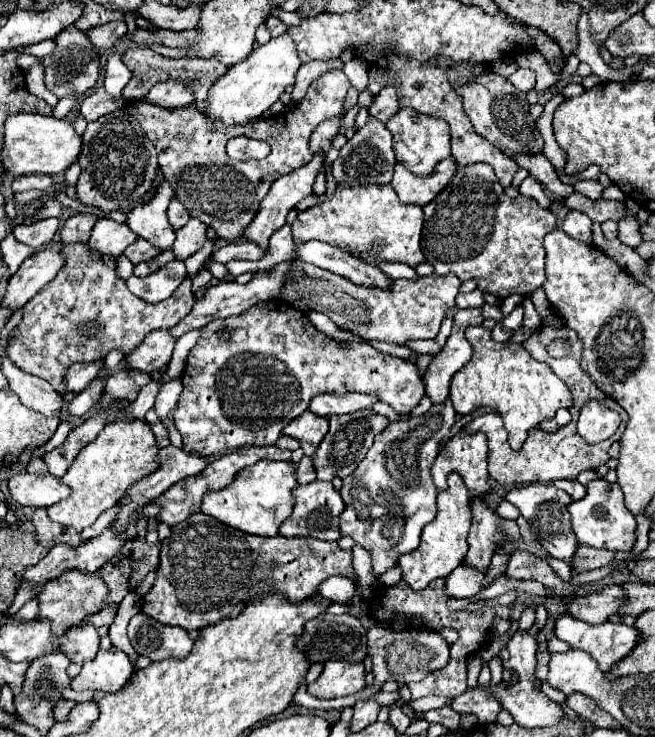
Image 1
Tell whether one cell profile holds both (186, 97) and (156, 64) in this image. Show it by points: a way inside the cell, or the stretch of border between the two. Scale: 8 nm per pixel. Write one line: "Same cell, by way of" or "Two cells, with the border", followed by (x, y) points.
Two cells, with the border (145, 97), (154, 85), (175, 79), (183, 81), (185, 84), (191, 84), (192, 89), (195, 91), (195, 99), (193, 104)

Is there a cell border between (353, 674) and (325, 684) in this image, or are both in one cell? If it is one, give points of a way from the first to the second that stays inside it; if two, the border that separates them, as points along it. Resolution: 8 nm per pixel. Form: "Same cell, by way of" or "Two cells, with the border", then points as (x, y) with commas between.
Same cell, by way of (346, 676)

